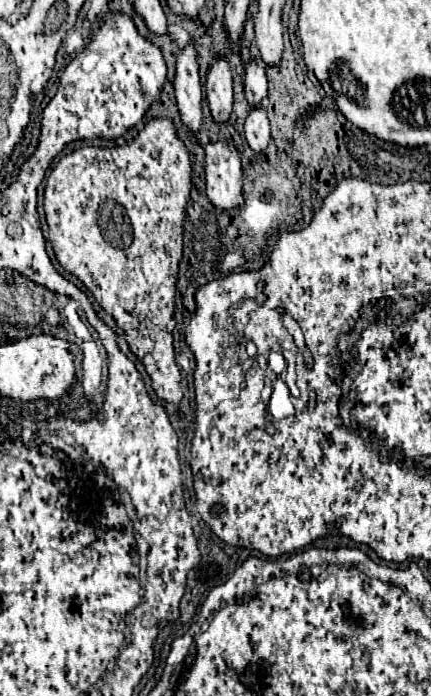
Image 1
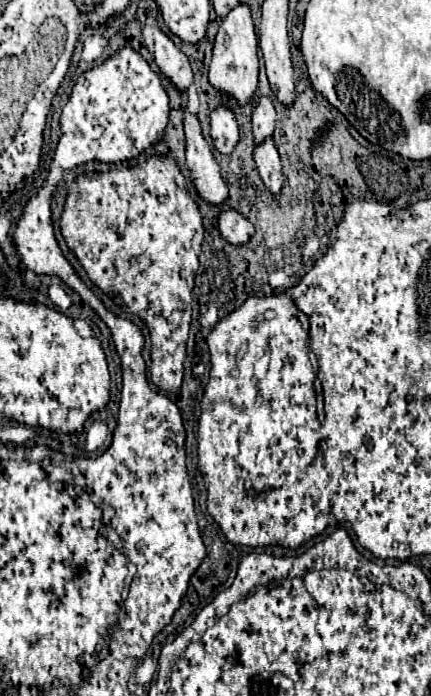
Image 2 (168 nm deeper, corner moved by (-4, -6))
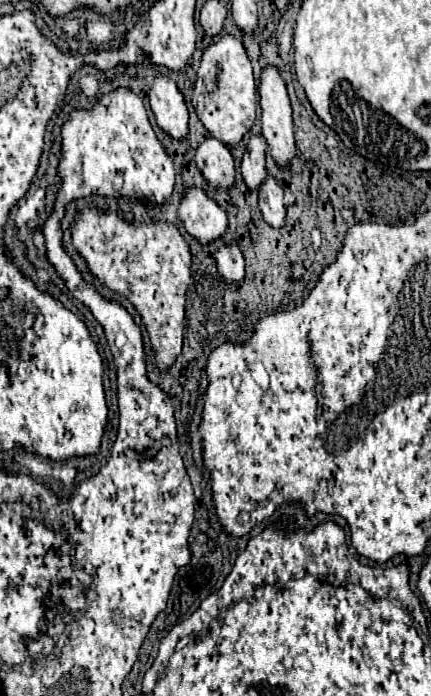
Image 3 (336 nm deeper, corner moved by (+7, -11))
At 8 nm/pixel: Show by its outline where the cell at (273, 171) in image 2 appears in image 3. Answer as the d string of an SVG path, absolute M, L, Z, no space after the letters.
M266 176L266 180L258 190L258 200L260 200L264 222L272 228L282 228L286 224L286 206L284 206L282 186L274 178Z

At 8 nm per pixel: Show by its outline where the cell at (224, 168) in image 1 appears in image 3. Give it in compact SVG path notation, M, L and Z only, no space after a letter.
M236 244L222 246L216 252L216 262L218 262L218 274L222 276L224 282L234 282L234 286L242 286L246 272L242 252Z

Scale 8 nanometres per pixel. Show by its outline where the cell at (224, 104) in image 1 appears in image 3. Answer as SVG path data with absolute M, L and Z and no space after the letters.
M206 138L196 150L196 166L208 186L230 190L234 184L234 160L230 150L216 138Z

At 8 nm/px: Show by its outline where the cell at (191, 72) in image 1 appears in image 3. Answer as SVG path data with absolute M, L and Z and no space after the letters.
M186 188L178 208L178 218L186 232L202 246L218 240L228 228L226 212L202 188Z

